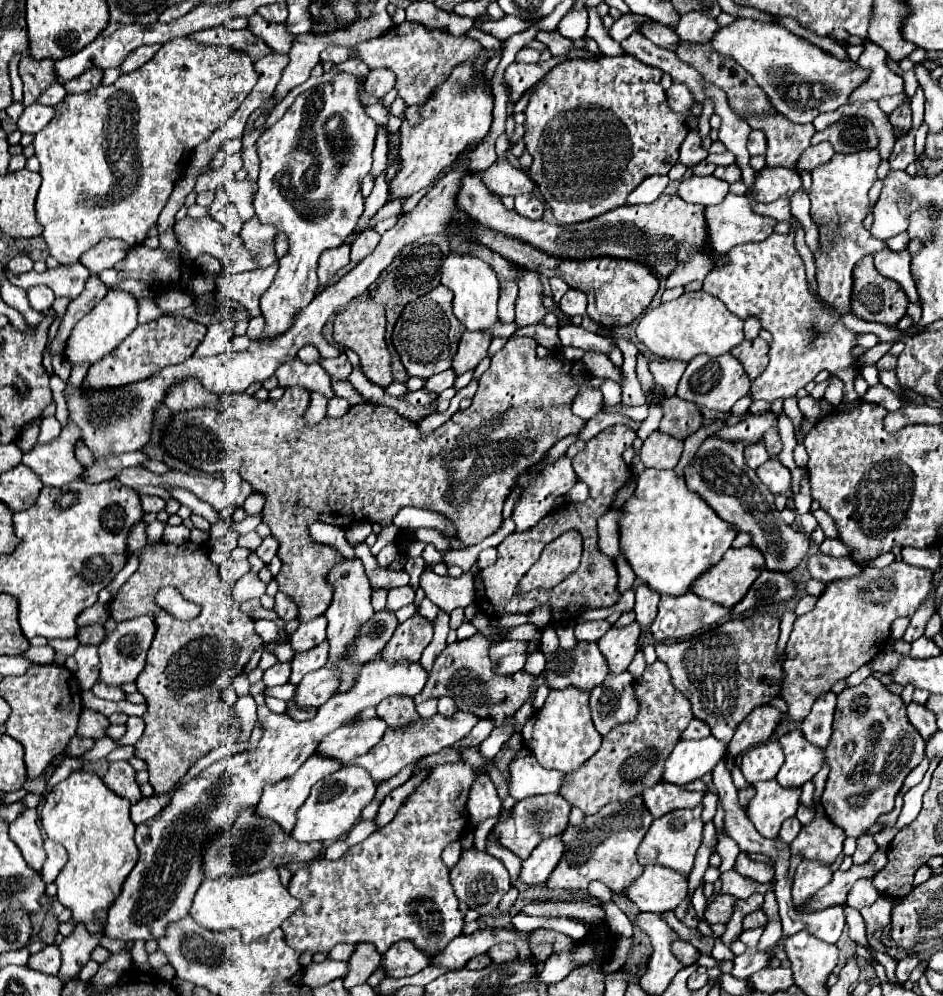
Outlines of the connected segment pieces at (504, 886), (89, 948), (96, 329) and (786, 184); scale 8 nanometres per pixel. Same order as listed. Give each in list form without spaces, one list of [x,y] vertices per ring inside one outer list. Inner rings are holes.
[[[475,848],[465,850],[459,858],[459,862],[455,864],[455,868],[451,870],[451,884],[455,888],[455,894],[459,898],[459,902],[467,904],[471,910],[477,910],[479,914],[491,914],[497,910],[499,900],[507,894],[507,890],[511,888],[509,882],[509,872],[503,866],[501,860],[493,858],[487,852],[479,852]]]
[[[75,924],[75,930],[61,942],[61,970],[59,976],[65,980],[77,978],[81,968],[91,960],[91,952],[99,946],[101,932],[89,932],[85,924]]]
[[[109,290],[107,296],[85,318],[81,318],[75,324],[75,328],[69,336],[67,348],[65,348],[67,360],[71,364],[79,364],[79,362],[85,362],[85,360],[91,362],[91,364],[97,362],[99,358],[103,358],[105,354],[115,350],[119,346],[119,342],[135,330],[135,326],[139,324],[137,314],[139,314],[139,302],[131,292]]]
[[[763,168],[757,172],[753,198],[757,202],[775,202],[781,198],[791,198],[797,190],[801,190],[801,176],[797,170]]]

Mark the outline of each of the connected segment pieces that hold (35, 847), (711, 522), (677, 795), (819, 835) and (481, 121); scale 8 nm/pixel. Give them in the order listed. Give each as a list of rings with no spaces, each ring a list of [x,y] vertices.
[[[35,808],[23,810],[19,818],[9,824],[9,836],[21,850],[27,864],[35,870],[41,870],[43,860],[45,860],[45,850],[43,850],[43,836],[37,826]]]
[[[645,468],[637,476],[637,490],[625,502],[623,510],[625,514],[619,522],[621,550],[625,552],[625,558],[629,560],[635,576],[641,578],[647,586],[651,586],[659,594],[681,596],[689,592],[693,582],[697,582],[697,578],[705,574],[705,570],[719,562],[719,558],[731,548],[737,536],[737,530],[729,526],[725,520],[721,520],[699,494],[691,492],[685,486],[685,480],[679,478],[673,470]]]
[[[659,782],[657,786],[645,790],[643,802],[649,808],[649,812],[655,818],[661,818],[663,814],[677,810],[677,808],[695,808],[703,802],[705,792],[689,792],[681,786],[671,786],[669,782]]]
[[[827,816],[815,818],[809,826],[803,826],[799,836],[789,844],[791,856],[801,856],[803,860],[817,860],[831,866],[843,850],[845,834]]]
[[[463,62],[453,70],[449,82],[439,86],[421,108],[407,108],[405,120],[401,124],[399,140],[399,170],[389,182],[389,200],[409,198],[415,192],[427,188],[443,168],[453,164],[467,144],[481,140],[491,126],[493,98],[485,92],[485,86],[469,88],[473,78],[471,62]]]

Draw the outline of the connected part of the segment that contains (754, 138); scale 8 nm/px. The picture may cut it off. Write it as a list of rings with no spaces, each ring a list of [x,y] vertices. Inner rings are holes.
[[[753,130],[749,134],[749,154],[757,156],[757,154],[765,154],[765,134],[761,134],[761,130]]]

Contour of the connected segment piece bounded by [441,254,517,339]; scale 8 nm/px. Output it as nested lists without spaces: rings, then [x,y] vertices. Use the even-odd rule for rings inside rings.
[[[449,254],[447,260],[441,266],[441,284],[453,290],[453,312],[457,320],[467,328],[467,330],[481,330],[487,332],[491,338],[511,337],[517,330],[515,323],[505,323],[497,316],[497,300],[499,300],[499,280],[497,274],[489,264],[475,256],[459,256],[459,254]],[[481,310],[481,314],[475,314]]]

